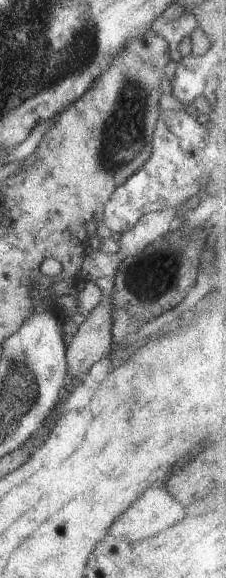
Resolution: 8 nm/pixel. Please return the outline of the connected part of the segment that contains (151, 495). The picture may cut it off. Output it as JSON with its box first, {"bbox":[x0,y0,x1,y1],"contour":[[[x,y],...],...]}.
{"bbox":[107,484,184,541],"contour":[[[161,484],[145,488],[107,528],[110,537],[141,541],[172,526],[184,516],[184,506],[176,502]]]}

